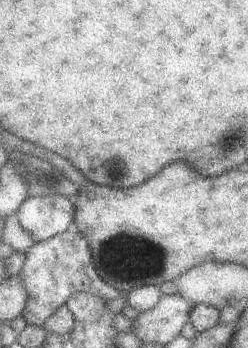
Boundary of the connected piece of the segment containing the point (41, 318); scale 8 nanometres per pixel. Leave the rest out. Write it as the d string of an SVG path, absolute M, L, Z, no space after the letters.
M81 230L62 232L53 238L33 243L33 247L26 252L18 276L23 280L25 290L31 294L22 314L29 325L41 327L53 312L67 304L73 294L88 292L110 300L120 298L123 293L101 278L95 267L91 244Z

